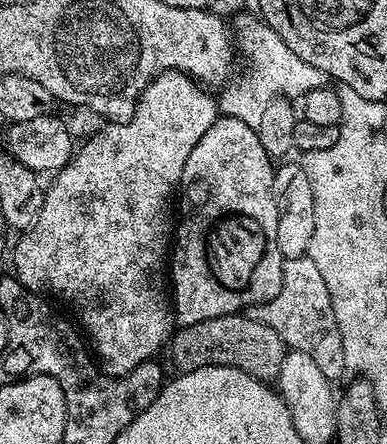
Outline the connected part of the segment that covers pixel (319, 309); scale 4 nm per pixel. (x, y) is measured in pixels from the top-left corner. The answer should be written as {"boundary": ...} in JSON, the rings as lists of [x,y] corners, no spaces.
{"boundary":[[[308,256],[304,258],[284,259],[281,267],[283,284],[279,292],[270,302],[261,306],[250,306],[248,317],[257,319],[285,339],[288,349],[307,352],[311,360],[315,360],[315,368],[323,377],[337,380],[341,373],[346,373],[347,367],[343,356],[343,340],[335,320],[335,312],[331,304],[331,292],[327,292],[327,283],[315,260]]]}

